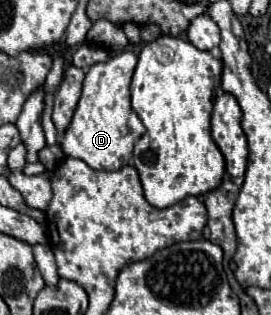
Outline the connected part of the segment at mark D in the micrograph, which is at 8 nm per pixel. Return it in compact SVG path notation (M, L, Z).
M123 50L113 54L107 62L99 62L89 68L85 74L81 100L61 140L61 148L67 156L79 158L95 170L119 170L129 162L133 144L145 134L145 126L137 118L129 100L129 84L135 64L137 56Z

